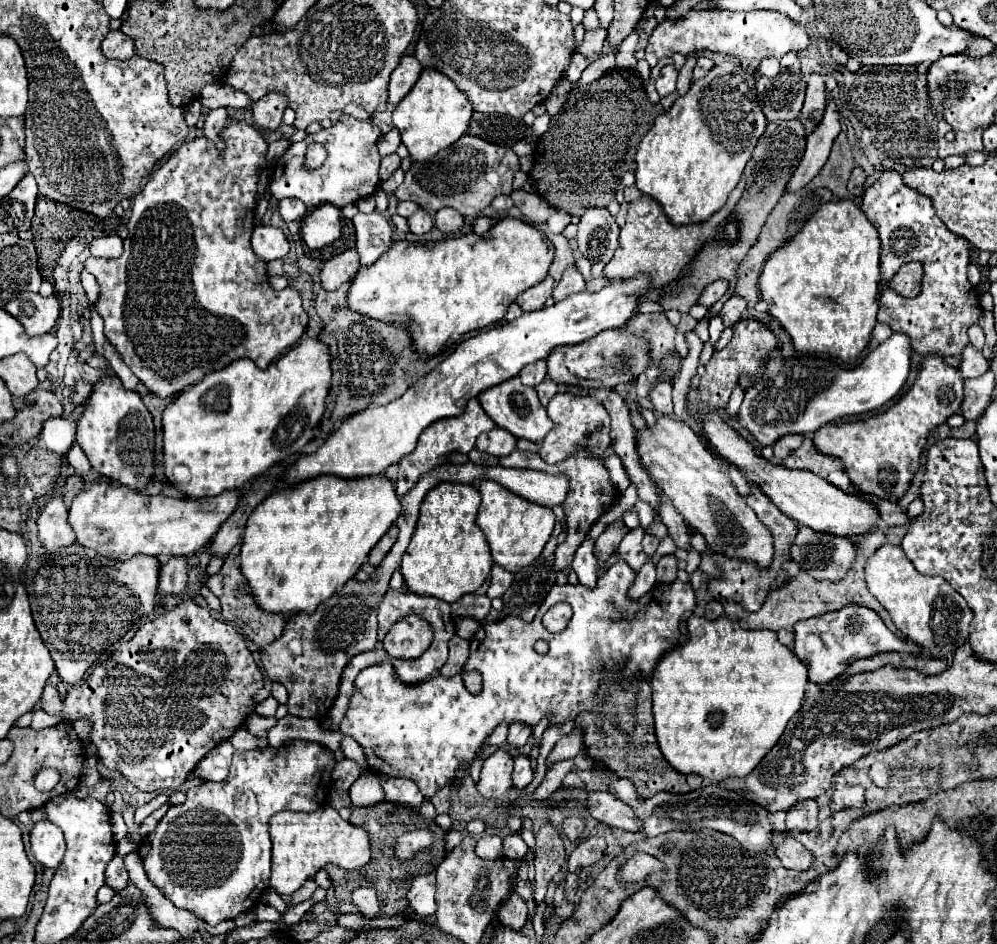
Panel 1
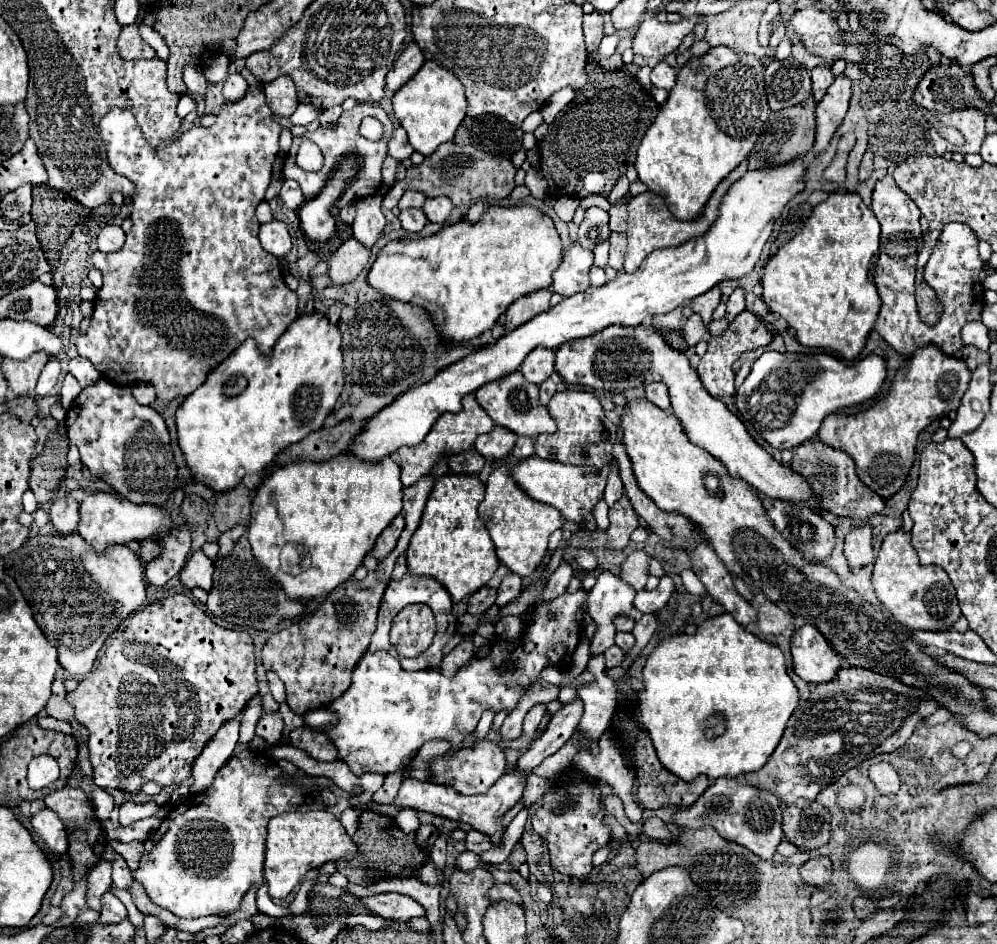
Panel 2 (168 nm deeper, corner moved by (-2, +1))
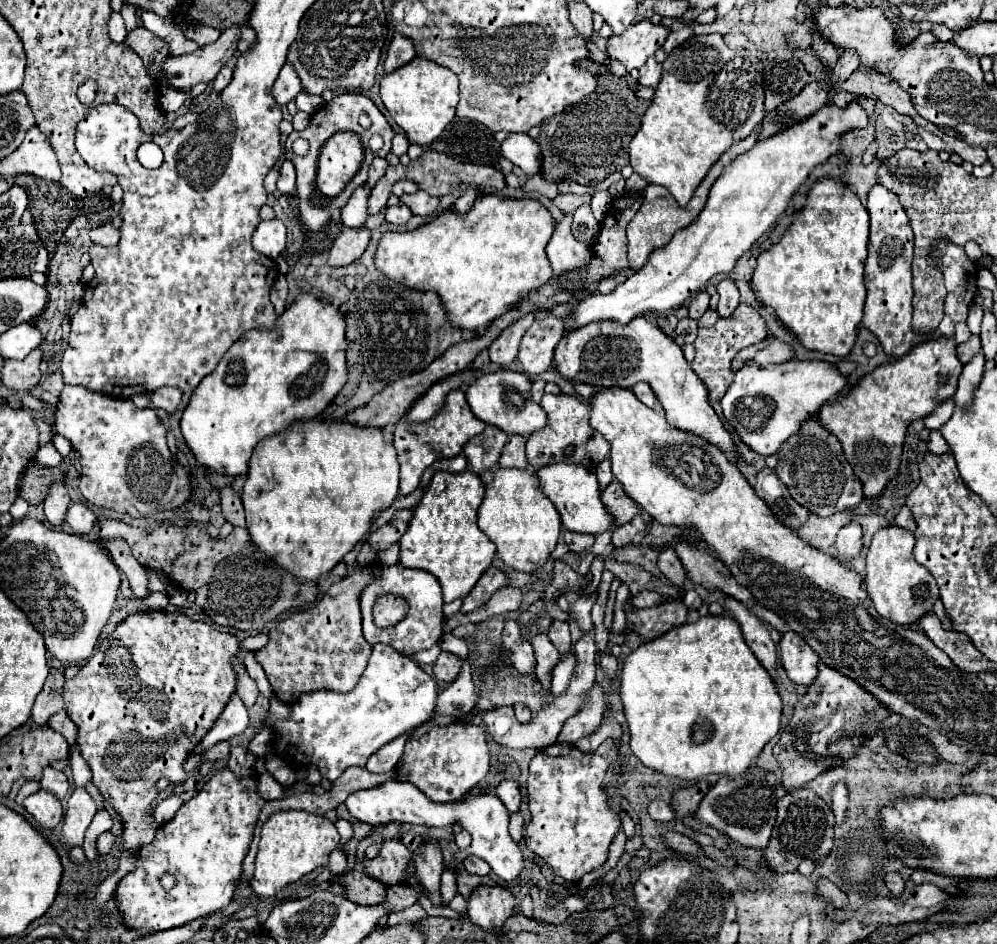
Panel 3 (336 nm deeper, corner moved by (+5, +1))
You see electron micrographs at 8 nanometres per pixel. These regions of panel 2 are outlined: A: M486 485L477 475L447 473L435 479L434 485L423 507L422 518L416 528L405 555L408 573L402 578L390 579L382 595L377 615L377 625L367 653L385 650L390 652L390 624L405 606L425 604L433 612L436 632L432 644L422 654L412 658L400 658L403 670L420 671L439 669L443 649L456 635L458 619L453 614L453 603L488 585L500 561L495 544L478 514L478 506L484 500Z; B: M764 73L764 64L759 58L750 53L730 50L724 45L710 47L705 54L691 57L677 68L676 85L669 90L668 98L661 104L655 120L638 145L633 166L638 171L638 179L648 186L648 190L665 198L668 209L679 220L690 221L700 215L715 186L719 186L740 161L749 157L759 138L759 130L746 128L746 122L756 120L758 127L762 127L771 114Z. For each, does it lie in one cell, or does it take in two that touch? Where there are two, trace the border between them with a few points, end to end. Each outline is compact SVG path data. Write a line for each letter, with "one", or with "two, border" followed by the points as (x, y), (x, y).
A: two, border (408, 573), (415, 576), (434, 577), (448, 592), (448, 596), (453, 602)
B: one

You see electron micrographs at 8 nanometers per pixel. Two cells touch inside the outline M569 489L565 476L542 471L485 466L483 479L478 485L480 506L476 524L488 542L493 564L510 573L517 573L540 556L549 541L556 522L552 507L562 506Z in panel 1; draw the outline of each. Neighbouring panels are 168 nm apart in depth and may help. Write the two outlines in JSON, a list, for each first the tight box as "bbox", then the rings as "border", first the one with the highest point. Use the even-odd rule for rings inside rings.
[{"bbox":[483,466,569,508],"border":[[[485,466],[483,478],[500,483],[527,501],[550,508],[562,506],[569,489],[569,480],[565,476],[530,469]]]},{"bbox":[476,479,556,574],"border":[[[490,479],[480,480],[478,492],[481,502],[476,524],[488,542],[493,564],[498,564],[515,574],[540,556],[554,529],[556,515],[552,512],[552,508],[527,501]]]}]

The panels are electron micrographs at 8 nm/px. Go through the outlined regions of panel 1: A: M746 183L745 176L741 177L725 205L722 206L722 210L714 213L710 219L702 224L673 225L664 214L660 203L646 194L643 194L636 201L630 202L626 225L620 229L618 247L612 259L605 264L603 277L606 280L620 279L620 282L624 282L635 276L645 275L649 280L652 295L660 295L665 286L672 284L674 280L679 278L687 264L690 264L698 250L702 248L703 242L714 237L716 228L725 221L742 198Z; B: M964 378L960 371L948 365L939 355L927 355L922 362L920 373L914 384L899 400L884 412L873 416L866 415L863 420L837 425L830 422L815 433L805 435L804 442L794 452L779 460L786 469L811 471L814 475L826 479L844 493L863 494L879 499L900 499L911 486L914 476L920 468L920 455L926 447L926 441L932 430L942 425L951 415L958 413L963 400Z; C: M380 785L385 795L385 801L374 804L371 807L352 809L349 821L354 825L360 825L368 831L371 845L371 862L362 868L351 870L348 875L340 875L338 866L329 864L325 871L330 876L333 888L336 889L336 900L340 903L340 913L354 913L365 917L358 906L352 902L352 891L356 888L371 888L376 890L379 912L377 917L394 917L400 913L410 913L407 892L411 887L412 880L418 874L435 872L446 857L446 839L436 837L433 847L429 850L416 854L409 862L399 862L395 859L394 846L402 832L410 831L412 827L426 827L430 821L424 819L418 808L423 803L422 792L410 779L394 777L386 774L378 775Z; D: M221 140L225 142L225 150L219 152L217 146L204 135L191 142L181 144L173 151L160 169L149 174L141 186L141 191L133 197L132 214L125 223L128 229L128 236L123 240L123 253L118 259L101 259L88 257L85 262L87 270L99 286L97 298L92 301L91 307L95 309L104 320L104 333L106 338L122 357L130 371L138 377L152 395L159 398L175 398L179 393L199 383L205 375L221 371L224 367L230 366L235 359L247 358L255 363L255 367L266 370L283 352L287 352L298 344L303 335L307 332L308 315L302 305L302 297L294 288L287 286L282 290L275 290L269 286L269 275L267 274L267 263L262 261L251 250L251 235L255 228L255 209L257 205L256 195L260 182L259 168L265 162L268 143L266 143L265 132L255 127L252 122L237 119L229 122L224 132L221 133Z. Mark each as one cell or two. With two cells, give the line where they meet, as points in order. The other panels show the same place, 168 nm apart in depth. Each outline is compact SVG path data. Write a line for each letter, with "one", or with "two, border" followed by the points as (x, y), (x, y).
A: one
B: two, border (811, 434), (814, 446), (823, 454), (837, 458), (849, 482), (861, 493)
C: two, border (385, 801), (389, 800), (417, 808)
D: one

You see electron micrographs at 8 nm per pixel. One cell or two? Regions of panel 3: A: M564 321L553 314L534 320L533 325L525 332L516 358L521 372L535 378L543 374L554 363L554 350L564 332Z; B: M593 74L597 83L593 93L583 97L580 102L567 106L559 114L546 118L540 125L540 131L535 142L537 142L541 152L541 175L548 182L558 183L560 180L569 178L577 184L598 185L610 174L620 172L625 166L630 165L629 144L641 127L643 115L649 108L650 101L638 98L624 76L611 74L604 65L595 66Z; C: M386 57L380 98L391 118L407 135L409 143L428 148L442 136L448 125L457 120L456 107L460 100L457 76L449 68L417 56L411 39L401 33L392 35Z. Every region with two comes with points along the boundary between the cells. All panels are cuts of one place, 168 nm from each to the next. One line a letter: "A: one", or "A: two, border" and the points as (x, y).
A: one
B: one
C: two, border (416, 55), (407, 63), (385, 73)

